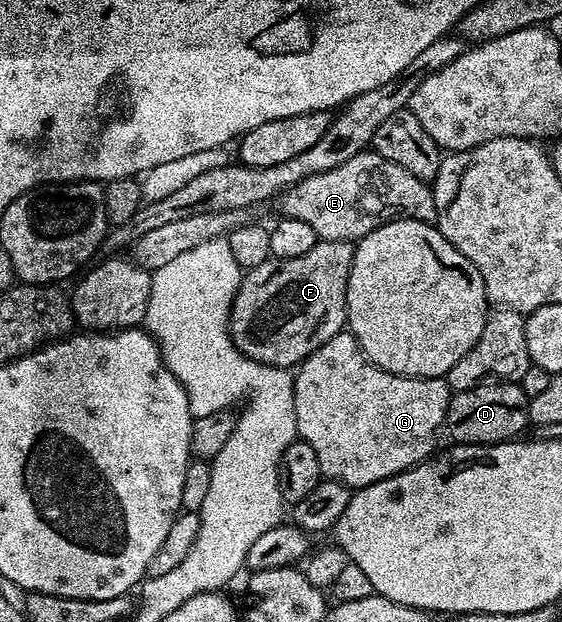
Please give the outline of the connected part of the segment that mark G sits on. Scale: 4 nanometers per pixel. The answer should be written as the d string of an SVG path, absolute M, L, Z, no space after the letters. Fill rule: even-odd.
M343 332L332 336L332 340L328 340L323 346L316 348L310 353L297 367L294 374L294 407L296 408L298 438L301 441L312 444L312 448L316 452L316 460L320 460L323 479L331 482L342 482L345 486L351 488L371 486L380 480L391 478L405 470L411 470L413 466L419 466L421 462L426 461L427 458L435 453L434 437L437 436L438 430L440 434L440 431L443 429L451 393L451 388L446 383L445 378L405 378L399 374L381 370L379 366L372 364L366 359L360 344L356 340L356 336L349 332Z

